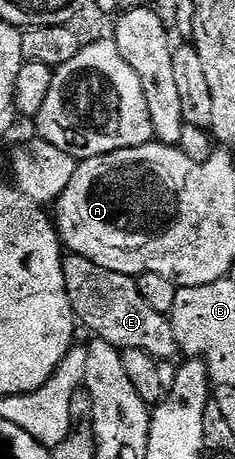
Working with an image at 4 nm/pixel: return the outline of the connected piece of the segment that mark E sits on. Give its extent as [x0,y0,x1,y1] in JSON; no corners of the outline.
[64,254,178,362]

